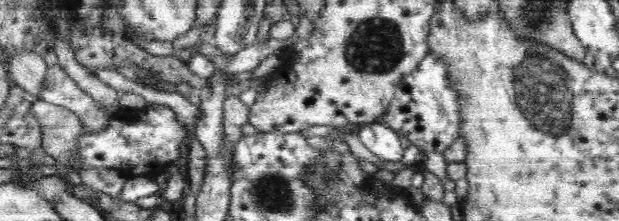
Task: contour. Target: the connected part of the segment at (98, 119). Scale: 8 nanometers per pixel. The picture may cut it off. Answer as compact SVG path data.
M59 63L46 71L44 89L36 100L46 101L70 110L82 120L84 132L99 132L111 123L100 104L86 93L61 67Z

